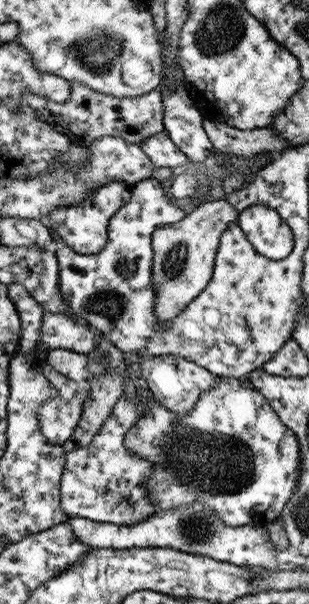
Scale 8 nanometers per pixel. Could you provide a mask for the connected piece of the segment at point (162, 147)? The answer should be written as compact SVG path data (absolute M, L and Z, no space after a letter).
M157 133L138 144L156 168L181 166L187 155L166 135Z

